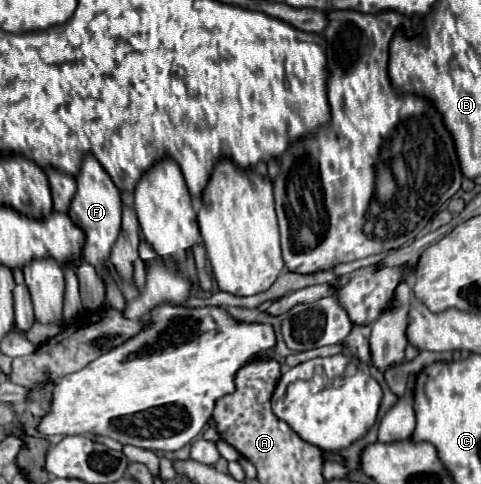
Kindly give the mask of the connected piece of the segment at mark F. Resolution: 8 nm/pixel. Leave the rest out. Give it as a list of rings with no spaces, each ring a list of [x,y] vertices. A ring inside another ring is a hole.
[[[85,155],[81,173],[75,177],[77,179],[77,193],[73,197],[69,217],[75,221],[77,227],[85,231],[85,247],[83,247],[83,259],[91,265],[101,265],[107,257],[109,251],[119,235],[121,229],[121,191],[115,187],[111,181],[109,173],[93,159],[93,155]]]

